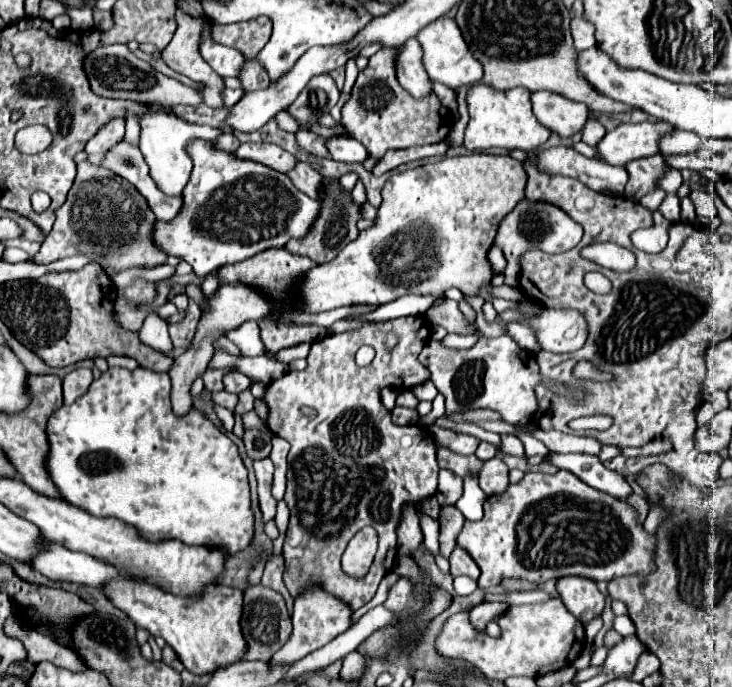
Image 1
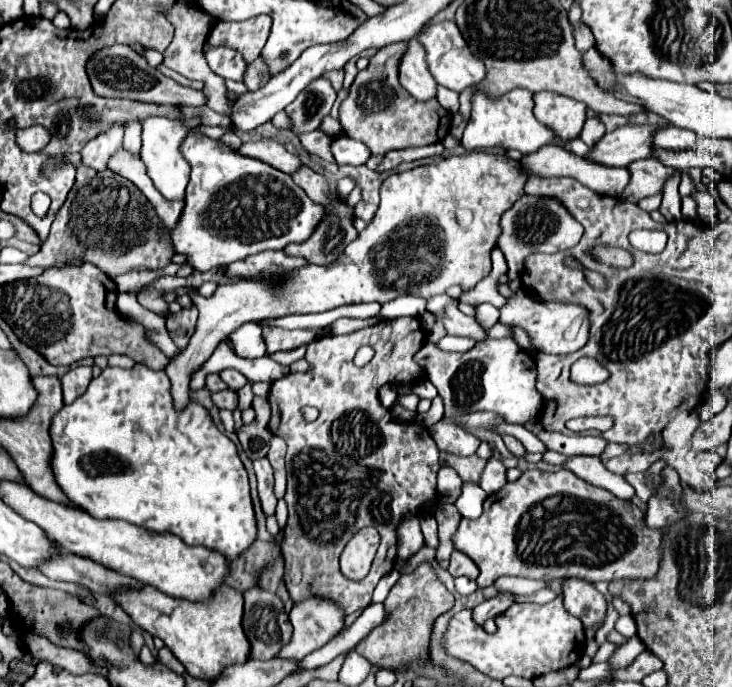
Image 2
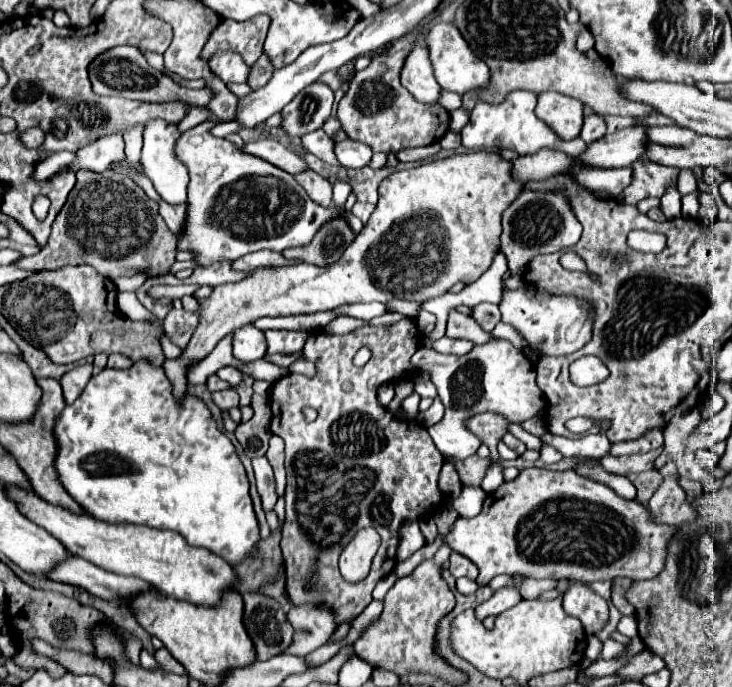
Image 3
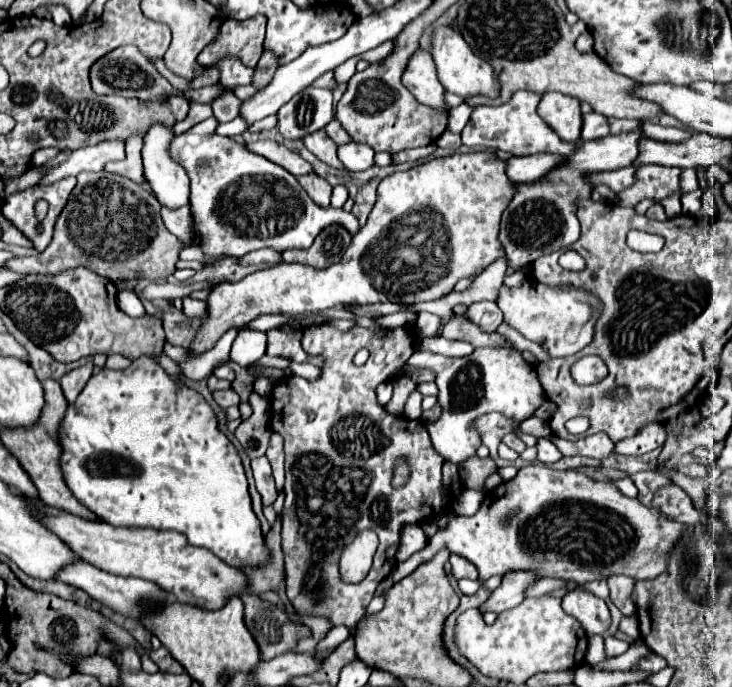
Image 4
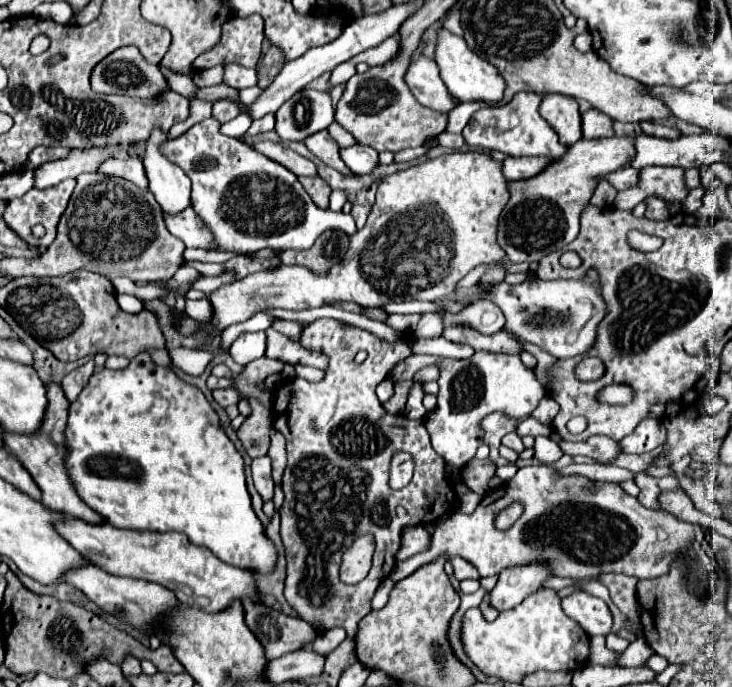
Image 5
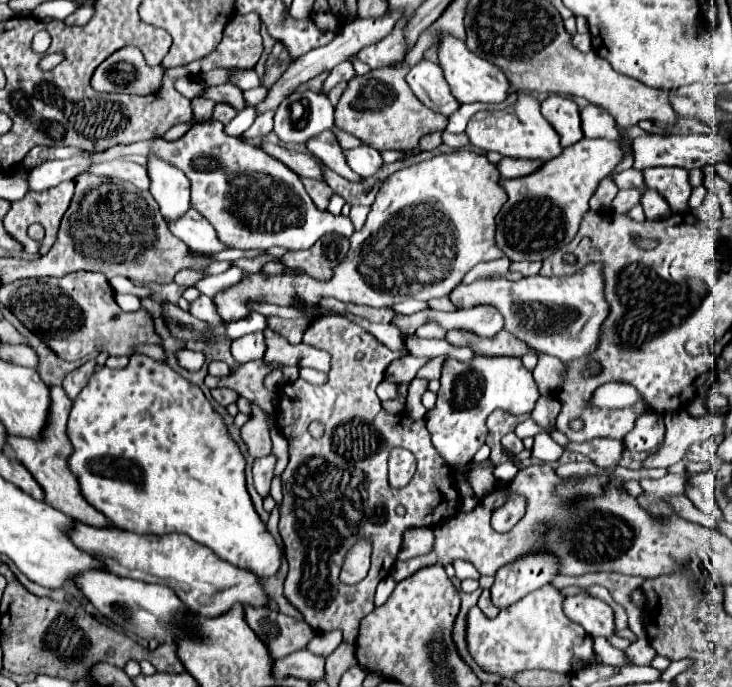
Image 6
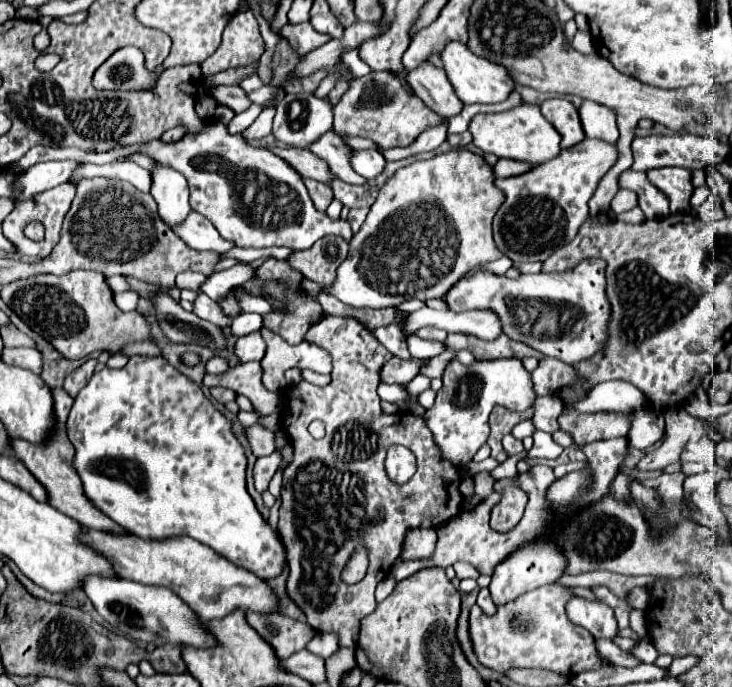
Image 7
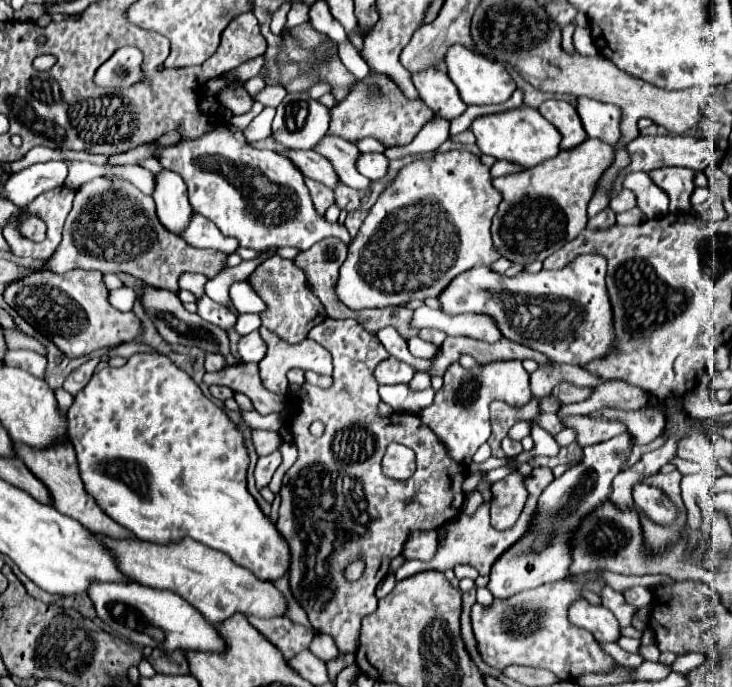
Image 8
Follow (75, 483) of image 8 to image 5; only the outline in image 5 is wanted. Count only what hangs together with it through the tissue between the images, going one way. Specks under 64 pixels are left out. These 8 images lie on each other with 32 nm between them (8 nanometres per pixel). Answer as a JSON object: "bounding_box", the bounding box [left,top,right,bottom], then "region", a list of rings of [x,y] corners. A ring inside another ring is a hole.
{"bounding_box":[4,382,106,524],"region":[[[50,382],[50,384],[46,384],[46,388],[48,388],[48,412],[44,416],[44,424],[40,426],[40,432],[36,432],[36,436],[12,436],[10,432],[6,432],[4,444],[8,446],[8,450],[14,450],[14,456],[20,460],[20,464],[30,472],[34,482],[40,486],[42,502],[48,508],[58,510],[66,516],[74,516],[88,524],[104,524],[106,520],[100,514],[96,514],[96,510],[92,510],[84,500],[80,500],[80,496],[74,488],[74,482],[68,476],[68,470],[64,464],[64,458],[68,454],[68,446],[64,440],[64,428],[66,428],[70,402],[58,384]]]}

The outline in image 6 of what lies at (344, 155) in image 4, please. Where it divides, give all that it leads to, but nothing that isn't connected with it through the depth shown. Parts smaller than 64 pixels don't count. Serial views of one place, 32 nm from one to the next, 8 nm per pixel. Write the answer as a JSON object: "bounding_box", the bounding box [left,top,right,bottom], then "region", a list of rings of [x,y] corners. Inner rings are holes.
{"bounding_box":[346,146,384,178],"region":[[[370,146],[348,150],[346,156],[348,156],[348,164],[352,166],[352,170],[356,174],[360,174],[362,178],[374,176],[382,168],[382,164],[384,164],[380,152],[374,150],[374,148],[370,148]]]}

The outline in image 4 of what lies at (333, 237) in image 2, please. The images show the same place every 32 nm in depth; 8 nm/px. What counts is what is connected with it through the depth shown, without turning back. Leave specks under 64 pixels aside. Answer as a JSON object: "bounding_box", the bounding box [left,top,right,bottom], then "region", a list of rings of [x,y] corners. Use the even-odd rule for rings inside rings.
{"bounding_box":[282,226,352,268],"region":[[[330,226],[320,232],[320,236],[314,240],[312,248],[308,250],[288,250],[282,252],[282,260],[286,264],[308,264],[312,268],[328,268],[344,256],[352,236],[340,228],[340,226]]]}

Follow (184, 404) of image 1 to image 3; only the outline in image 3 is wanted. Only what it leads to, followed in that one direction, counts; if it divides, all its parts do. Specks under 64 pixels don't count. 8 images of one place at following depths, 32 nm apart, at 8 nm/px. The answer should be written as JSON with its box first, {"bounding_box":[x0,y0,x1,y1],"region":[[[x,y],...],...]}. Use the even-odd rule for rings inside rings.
{"bounding_box":[162,152,520,396],"region":[[[468,152],[454,154],[450,158],[432,160],[428,164],[394,172],[382,180],[378,188],[378,204],[354,242],[344,250],[342,258],[326,268],[312,264],[290,264],[278,268],[260,268],[234,284],[222,284],[200,302],[200,324],[178,360],[164,360],[162,368],[174,384],[176,396],[186,392],[186,366],[204,358],[228,332],[252,324],[262,316],[292,316],[334,310],[344,304],[356,302],[390,302],[394,298],[426,302],[430,298],[446,294],[456,282],[474,282],[488,270],[496,252],[500,252],[500,216],[520,194],[520,182],[510,176],[510,162],[502,160],[496,152]]]}

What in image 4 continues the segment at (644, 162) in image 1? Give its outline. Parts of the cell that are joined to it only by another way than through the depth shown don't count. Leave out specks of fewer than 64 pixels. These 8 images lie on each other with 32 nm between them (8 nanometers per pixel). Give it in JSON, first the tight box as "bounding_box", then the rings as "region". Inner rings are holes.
{"bounding_box":[616,166,684,208],"region":[[[644,166],[636,168],[636,184],[620,192],[616,204],[624,208],[634,208],[644,198],[664,200],[668,196],[684,196],[680,190],[680,168],[666,168],[666,166]]]}

